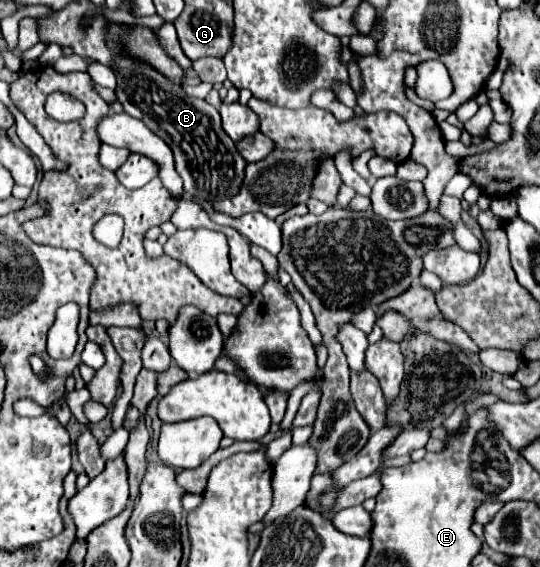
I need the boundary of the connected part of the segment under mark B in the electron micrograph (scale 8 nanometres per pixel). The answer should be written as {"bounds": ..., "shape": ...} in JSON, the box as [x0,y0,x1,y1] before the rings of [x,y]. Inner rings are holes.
{"bounds":[106,22,246,202],"shape":[[[118,22],[108,24],[108,30],[106,30],[108,48],[112,52],[112,72],[116,74],[116,90],[114,92],[120,100],[120,104],[124,104],[124,112],[134,118],[140,118],[152,132],[156,132],[172,148],[176,172],[184,180],[184,192],[192,194],[188,198],[196,196],[196,198],[200,198],[200,202],[202,200],[214,202],[214,200],[224,200],[224,198],[236,196],[236,192],[240,192],[240,184],[244,180],[246,160],[236,150],[234,140],[224,132],[218,110],[202,98],[188,96],[184,92],[184,88],[180,88],[180,84],[174,84],[172,80],[168,80],[164,74],[160,74],[148,62],[142,62],[142,60],[134,58],[132,54],[128,54],[124,48],[124,38],[130,36],[132,30],[134,30],[134,24],[118,24]]]}

